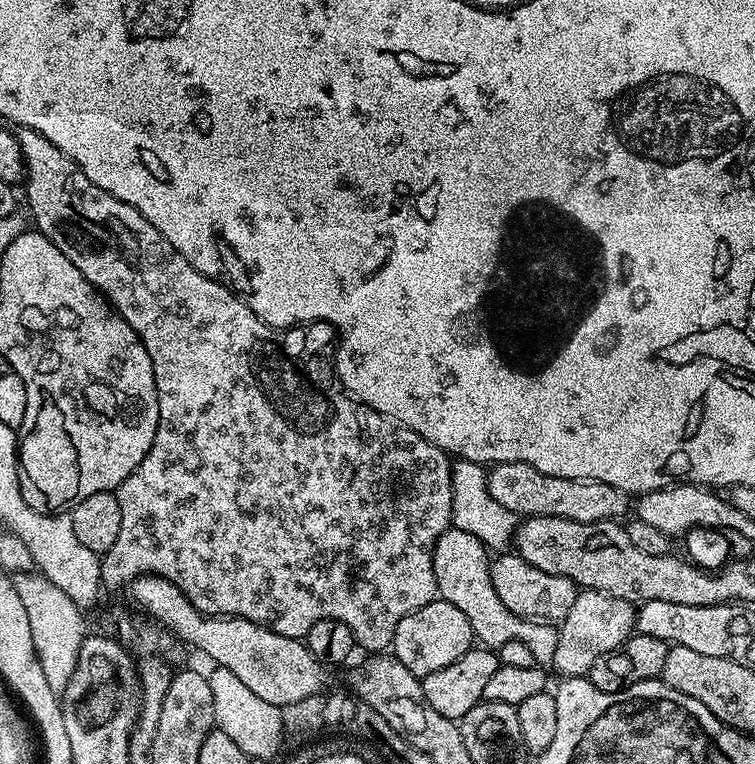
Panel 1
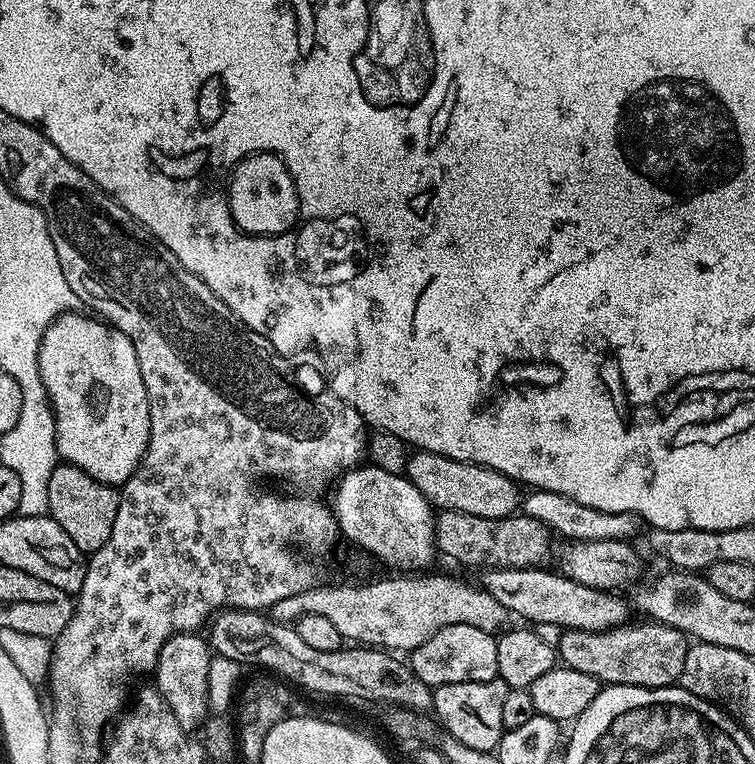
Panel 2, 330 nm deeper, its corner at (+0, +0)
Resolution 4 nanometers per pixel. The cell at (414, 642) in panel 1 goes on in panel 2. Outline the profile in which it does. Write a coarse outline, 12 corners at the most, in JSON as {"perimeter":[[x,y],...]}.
{"perimeter":[[446,626],[412,649],[433,690],[497,679],[496,636]]}

